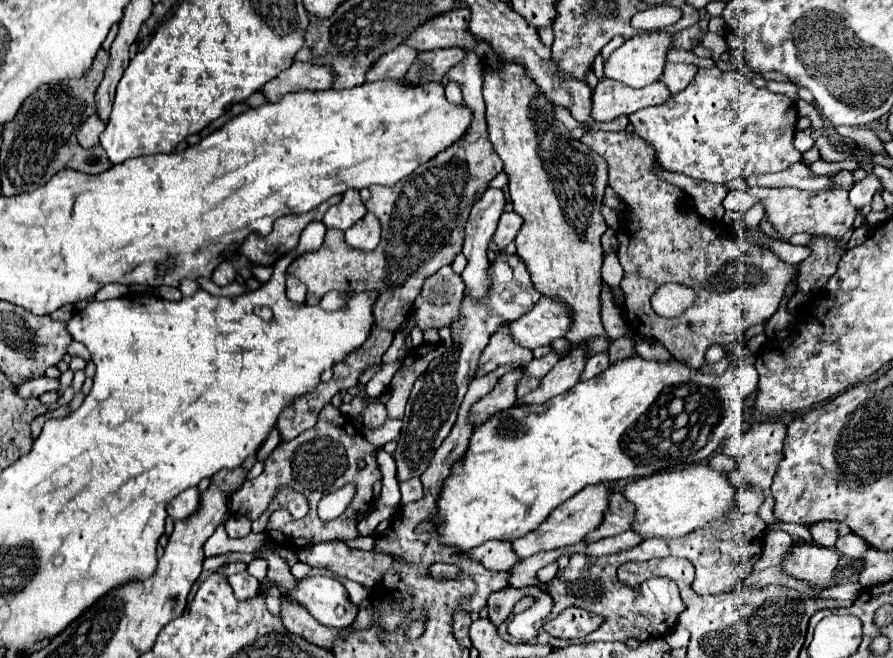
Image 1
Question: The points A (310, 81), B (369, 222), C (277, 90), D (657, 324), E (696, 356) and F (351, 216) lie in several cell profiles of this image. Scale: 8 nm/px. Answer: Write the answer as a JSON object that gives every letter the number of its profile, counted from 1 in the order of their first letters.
{"A":1,"B":2,"C":1,"D":3,"E":3,"F":4}

